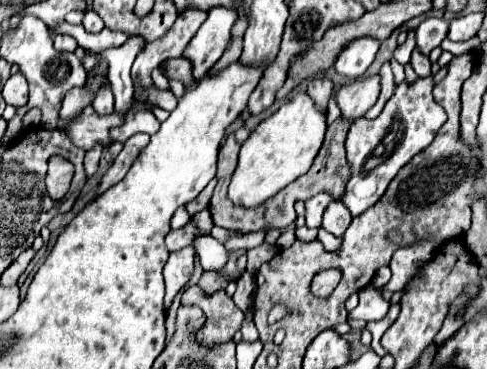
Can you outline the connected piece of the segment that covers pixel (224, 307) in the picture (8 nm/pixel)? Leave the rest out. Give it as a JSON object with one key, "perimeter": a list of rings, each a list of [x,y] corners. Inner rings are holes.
{"perimeter":[[[189,286],[181,298],[183,304],[195,304],[207,314],[207,324],[199,330],[197,342],[203,346],[213,346],[215,342],[229,342],[233,334],[241,328],[243,312],[235,302],[223,292],[205,296],[199,286]]]}

